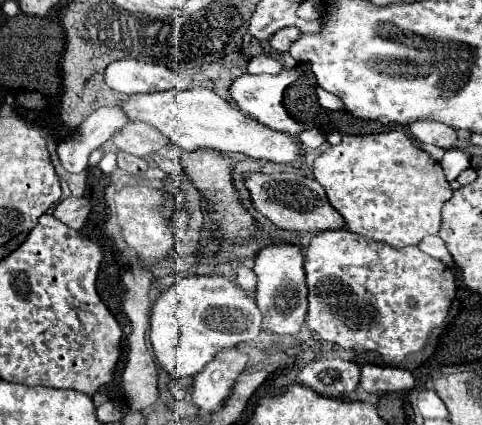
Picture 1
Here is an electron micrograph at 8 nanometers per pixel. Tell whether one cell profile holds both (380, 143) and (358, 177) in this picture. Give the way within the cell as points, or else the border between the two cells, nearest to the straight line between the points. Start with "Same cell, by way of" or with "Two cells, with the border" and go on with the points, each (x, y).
Same cell, by way of (366, 156)

